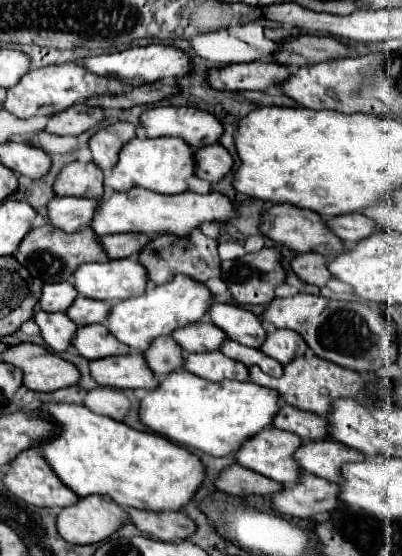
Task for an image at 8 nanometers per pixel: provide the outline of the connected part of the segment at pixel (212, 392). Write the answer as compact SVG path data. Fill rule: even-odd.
M186 369L160 379L158 389L148 393L140 405L140 421L152 431L192 451L204 451L214 457L236 453L244 441L272 425L280 411L280 395L252 381L210 383Z

